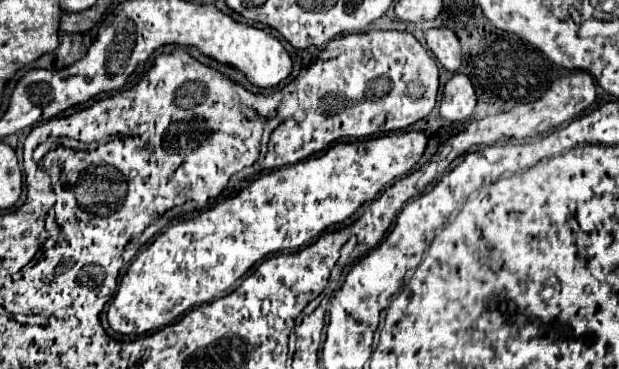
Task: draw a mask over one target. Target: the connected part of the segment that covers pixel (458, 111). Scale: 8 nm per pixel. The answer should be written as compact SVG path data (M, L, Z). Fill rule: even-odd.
M456 73L444 87L440 115L448 121L466 121L472 117L474 107L476 107L476 93L472 81L466 75Z

